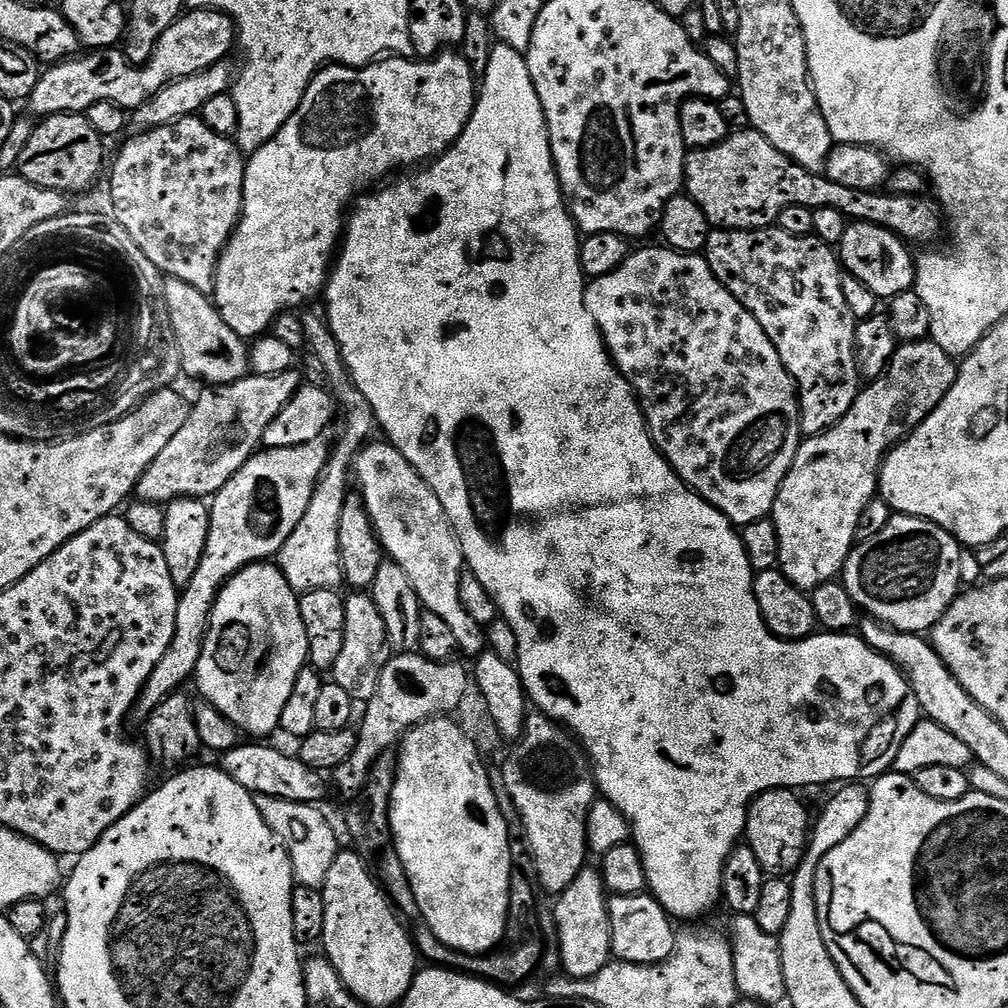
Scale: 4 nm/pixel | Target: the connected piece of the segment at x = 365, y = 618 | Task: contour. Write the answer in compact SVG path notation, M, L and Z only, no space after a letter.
M356 590L344 601L346 610L346 630L342 654L338 654L338 662L330 670L331 679L354 702L367 702L374 698L378 690L378 678L382 678L382 670L386 670L388 661L394 655L394 649L388 642L386 622L382 622L382 614L378 614L378 606L372 601L371 595L364 590Z

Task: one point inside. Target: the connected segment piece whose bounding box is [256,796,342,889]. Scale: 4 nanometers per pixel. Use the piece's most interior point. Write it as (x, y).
(312, 845)

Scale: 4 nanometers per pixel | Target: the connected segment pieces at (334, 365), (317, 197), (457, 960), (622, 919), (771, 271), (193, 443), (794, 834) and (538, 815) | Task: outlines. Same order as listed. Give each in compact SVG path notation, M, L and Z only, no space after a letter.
M303 313L300 316L304 327L304 339L310 342L315 359L326 366L328 375L327 387L330 389L338 412L344 415L344 425L340 428L340 437L331 447L328 461L324 467L324 475L316 484L314 498L310 498L310 506L306 506L306 514L302 514L302 522L294 526L294 534L286 538L278 557L278 566L286 578L286 582L298 594L326 590L327 588L339 589L344 584L344 571L340 561L340 547L338 546L338 518L342 518L344 499L350 495L350 473L353 471L356 455L364 449L365 444L373 439L372 431L377 431L378 425L372 408L364 400L364 396L356 385L352 383L352 375L340 357L340 349L332 337L327 323L320 320L314 313Z
M449 50L440 53L435 58L420 59L389 55L387 58L366 64L362 68L351 68L345 64L325 64L310 82L298 110L290 118L290 122L286 122L286 126L282 126L282 130L278 130L276 137L270 142L266 142L266 146L262 146L247 157L244 166L244 205L240 211L240 220L232 231L232 236L220 256L220 261L216 264L214 303L220 311L220 317L226 322L226 326L230 326L230 330L234 330L234 334L238 334L242 338L263 336L273 327L280 312L299 309L299 304L304 304L307 300L314 299L315 296L317 299L328 283L330 269L333 267L334 257L338 252L338 245L346 231L344 204L351 205L357 199L358 194L387 181L389 177L401 170L412 170L425 162L435 160L447 148L452 147L458 137L464 133L464 127L468 125L472 109L476 106L478 76L477 73L476 76L472 73L467 58L459 56L458 53L459 51Z
M395 850L380 853L378 863L380 863L378 883L384 889L389 901L394 905L395 911L406 921L417 953L423 959L425 956L429 965L446 968L450 972L461 972L464 976L473 976L476 980L485 980L488 984L495 984L505 990L516 990L519 984L526 983L535 974L536 967L539 966L540 959L544 956L544 936L540 933L540 912L536 909L538 888L531 879L528 881L520 873L520 870L513 871L512 874L510 906L508 907L512 952L497 950L482 956L467 956L464 952L446 946L434 934L434 930L430 930L430 926L426 926L426 922L422 918L422 910L418 910L414 890L410 890L410 878L406 878L406 870L401 865Z
M650 894L608 898L608 917L612 931L612 956L621 964L660 964L676 945L677 925L668 911Z
M775 226L759 228L757 232L713 230L708 236L702 255L707 260L712 273L718 278L718 282L722 282L722 286L726 286L726 290L730 290L730 294L734 294L734 298L738 298L738 302L742 302L742 306L746 306L746 310L750 314L754 314L754 318L758 318L758 326L762 326L762 330L766 330L766 338L770 338L770 342L774 342L774 350L778 350L778 358L782 358L782 366L790 374L792 383L796 386L796 394L800 401L801 433L805 437L810 437L820 436L823 432L827 432L844 417L850 410L850 406L854 406L856 395L860 393L862 387L860 367L856 361L856 325L858 321L850 314L850 309L846 307L846 301L842 295L842 265L833 245L823 244L815 234L795 236L794 234L786 234Z
M293 370L261 376L249 374L233 384L205 387L196 404L194 400L189 407L182 430L174 434L170 446L142 474L136 484L135 499L167 506L173 500L215 496L256 455L263 445L264 431L301 386L301 373Z
M775 788L756 797L748 808L743 839L746 847L754 850L769 877L791 877L808 848L810 812L808 816L808 808L800 796L799 791L790 788Z
M543 714L529 715L524 721L524 733L511 748L512 753L509 754L508 761L502 765L502 771L506 790L510 790L514 806L518 806L518 814L524 823L524 836L532 847L533 858L536 859L535 879L543 891L545 888L553 894L562 893L570 886L570 882L574 882L574 878L578 878L578 874L590 860L586 822L590 808L598 798L592 765L576 737L567 728Z

